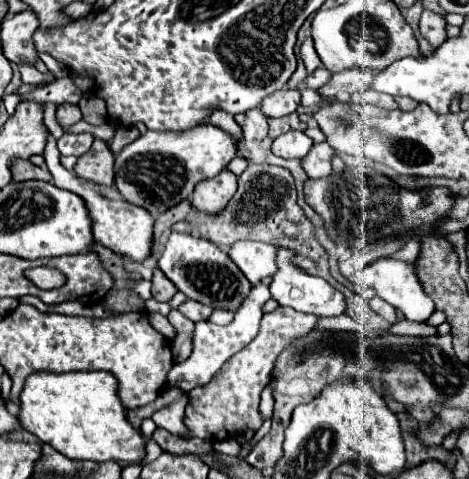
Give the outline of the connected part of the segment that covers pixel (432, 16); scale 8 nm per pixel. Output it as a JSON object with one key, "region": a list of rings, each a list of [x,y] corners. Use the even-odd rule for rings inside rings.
{"region":[[[423,10],[421,14],[421,22],[419,22],[419,30],[421,34],[429,40],[429,44],[433,48],[439,48],[445,40],[447,40],[447,34],[445,34],[445,20],[443,16],[435,14],[435,12],[429,12],[429,10]]]}

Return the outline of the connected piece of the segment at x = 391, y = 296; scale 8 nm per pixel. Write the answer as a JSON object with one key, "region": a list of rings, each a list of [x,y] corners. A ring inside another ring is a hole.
{"region":[[[391,256],[379,258],[379,260],[371,262],[369,266],[365,266],[361,272],[357,272],[357,284],[365,284],[369,288],[375,288],[377,296],[381,296],[389,304],[393,304],[397,310],[403,312],[403,316],[407,320],[413,320],[413,322],[425,322],[435,310],[433,300],[423,292],[421,282],[415,274],[415,266],[411,262],[395,260]]]}

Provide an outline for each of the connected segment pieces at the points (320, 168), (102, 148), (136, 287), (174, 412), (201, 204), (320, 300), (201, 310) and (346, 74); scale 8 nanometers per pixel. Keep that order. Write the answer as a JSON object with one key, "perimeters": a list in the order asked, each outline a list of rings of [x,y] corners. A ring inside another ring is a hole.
{"perimeters":[[[[313,144],[311,152],[303,160],[303,168],[309,174],[309,178],[325,178],[331,174],[331,160],[335,156],[335,150],[327,144]]],[[[95,140],[91,150],[83,156],[79,156],[73,172],[79,178],[91,180],[95,184],[103,184],[103,186],[113,186],[115,184],[115,156],[109,148],[109,142],[105,140]]],[[[129,280],[129,290],[139,294],[143,300],[151,298],[151,282],[149,280]]],[[[183,396],[181,400],[157,410],[151,418],[157,426],[169,430],[173,436],[181,436],[181,438],[189,438],[189,428],[185,426],[185,402],[187,398]]],[[[225,168],[219,176],[205,178],[195,186],[191,194],[193,208],[203,210],[207,214],[221,212],[225,208],[225,202],[229,202],[229,198],[235,194],[235,190],[237,190],[237,176]]],[[[275,246],[277,250],[277,272],[273,274],[271,278],[271,298],[275,298],[281,306],[289,306],[293,310],[299,310],[299,312],[309,312],[309,314],[317,314],[317,316],[339,316],[345,312],[345,296],[335,290],[329,282],[325,282],[323,278],[317,278],[317,276],[311,276],[307,274],[305,270],[301,270],[293,258],[295,258],[295,252],[291,248],[285,248],[285,246]]],[[[185,300],[185,302],[179,306],[179,312],[181,312],[183,316],[187,316],[189,320],[199,322],[199,320],[207,320],[209,314],[213,312],[213,308],[211,308],[211,306],[203,306],[203,304],[195,302],[195,300]]],[[[369,68],[343,70],[339,74],[333,74],[333,78],[323,88],[319,88],[319,94],[323,96],[339,96],[339,92],[353,94],[361,88],[369,88],[379,74],[381,70],[369,70]]]]}

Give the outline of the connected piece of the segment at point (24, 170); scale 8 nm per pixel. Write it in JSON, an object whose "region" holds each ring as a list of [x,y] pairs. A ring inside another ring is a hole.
{"region":[[[17,158],[11,168],[13,168],[11,170],[13,172],[13,180],[17,180],[17,182],[23,182],[23,180],[51,180],[49,170],[39,168],[39,166],[31,164],[29,160]]]}

